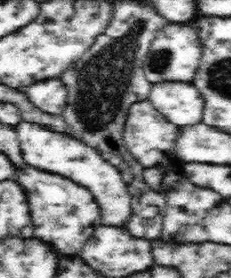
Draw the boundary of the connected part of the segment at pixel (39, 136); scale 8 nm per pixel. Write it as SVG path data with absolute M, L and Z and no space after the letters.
M23 121L17 125L17 135L21 141L21 150L25 153L25 161L37 169L59 174L81 184L91 190L95 200L101 206L103 225L121 227L130 214L130 201L127 184L122 178L120 168L109 160L103 159L100 152L89 144L75 139L67 132L47 129L39 123Z

